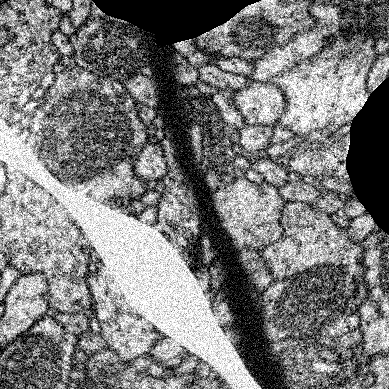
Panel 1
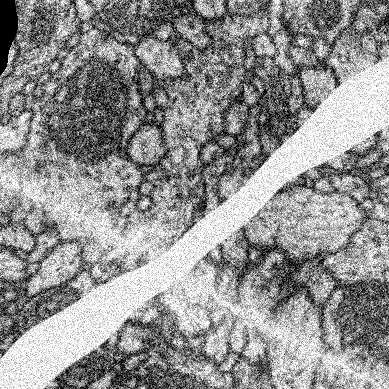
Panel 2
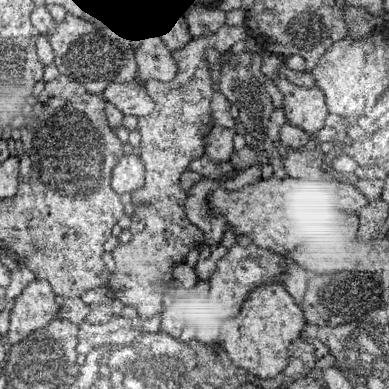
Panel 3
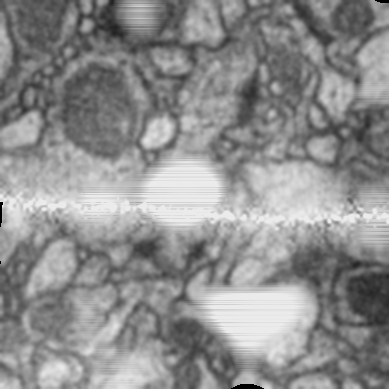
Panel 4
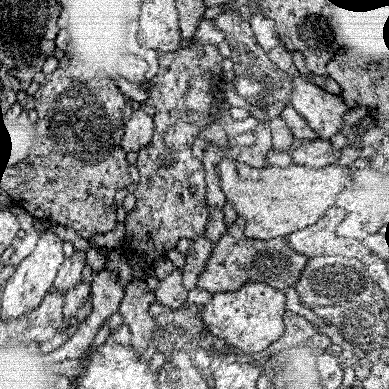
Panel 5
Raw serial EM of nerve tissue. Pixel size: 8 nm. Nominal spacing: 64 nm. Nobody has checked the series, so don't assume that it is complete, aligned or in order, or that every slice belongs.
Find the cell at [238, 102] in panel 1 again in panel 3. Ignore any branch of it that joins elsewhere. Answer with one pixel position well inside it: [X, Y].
[305, 107]

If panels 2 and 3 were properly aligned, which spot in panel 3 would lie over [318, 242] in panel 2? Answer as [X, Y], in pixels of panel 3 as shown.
[284, 235]

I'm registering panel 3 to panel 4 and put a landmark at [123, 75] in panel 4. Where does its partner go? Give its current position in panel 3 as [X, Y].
[88, 119]

